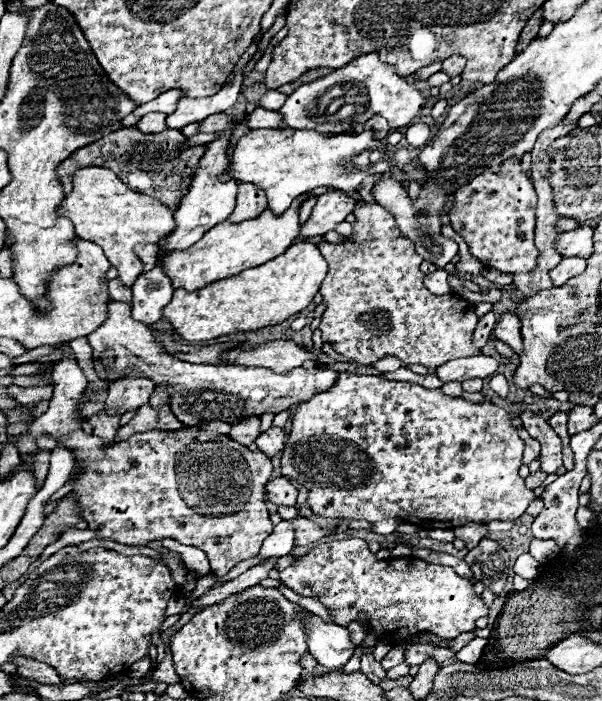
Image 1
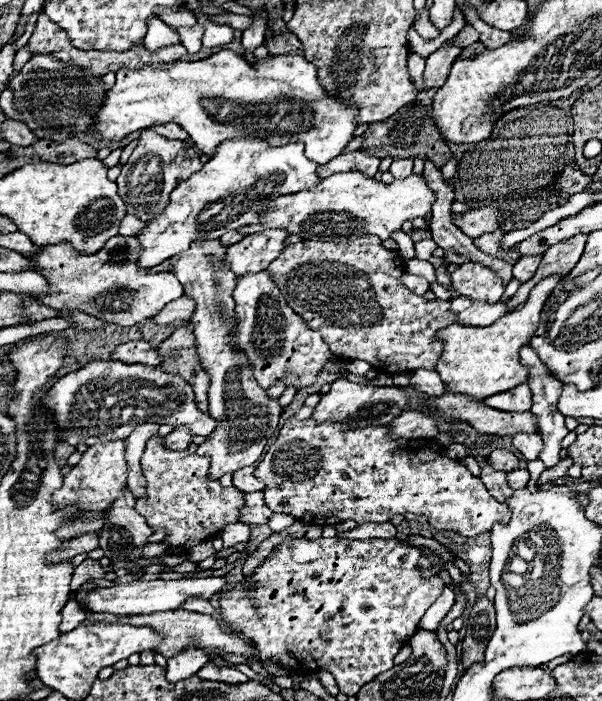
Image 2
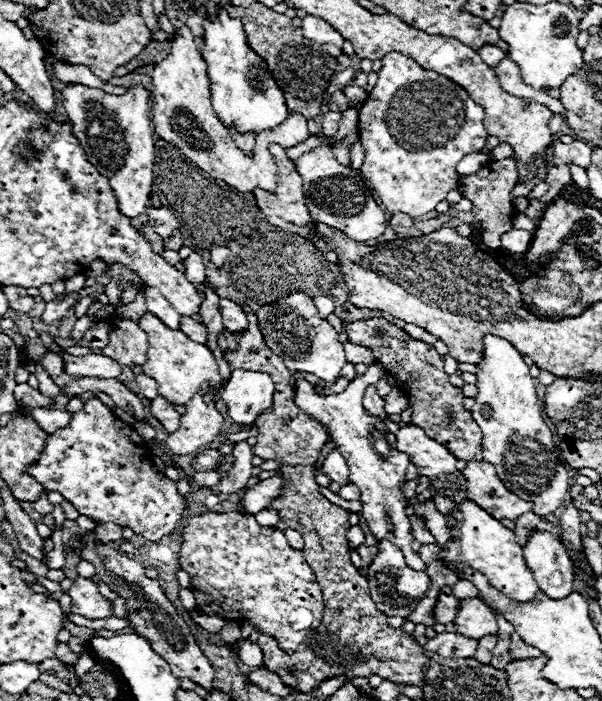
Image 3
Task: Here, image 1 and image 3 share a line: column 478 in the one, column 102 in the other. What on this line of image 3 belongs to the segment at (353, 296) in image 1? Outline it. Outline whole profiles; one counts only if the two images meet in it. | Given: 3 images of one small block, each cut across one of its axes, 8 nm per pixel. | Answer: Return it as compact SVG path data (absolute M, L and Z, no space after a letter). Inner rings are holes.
M112 320L110 322L110 344L102 348L104 356L112 356L112 360L132 366L144 364L148 350L148 336L134 320Z

